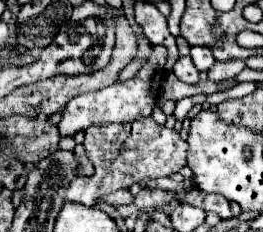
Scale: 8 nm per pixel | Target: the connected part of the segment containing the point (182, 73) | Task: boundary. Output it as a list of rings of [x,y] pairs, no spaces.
[[[182,56],[176,64],[174,64],[174,76],[186,84],[196,84],[198,82],[198,70],[192,64],[190,56]]]

